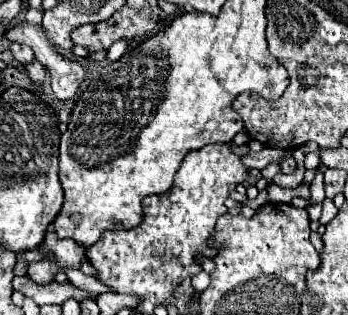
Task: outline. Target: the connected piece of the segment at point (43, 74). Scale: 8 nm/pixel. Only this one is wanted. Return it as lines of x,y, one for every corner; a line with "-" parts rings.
31,62
29,66
27,66
27,72
29,72
29,76
31,76
31,80
37,84
37,86
43,86
45,84
45,78
47,78
47,70
43,68
43,64
41,62

